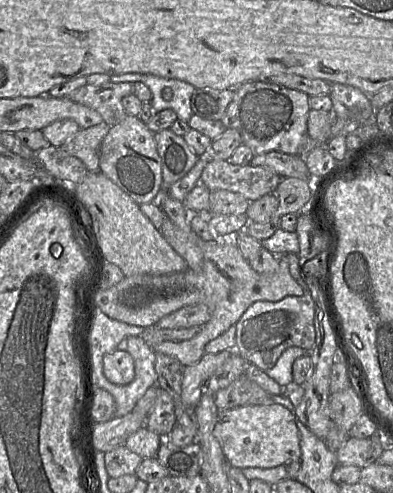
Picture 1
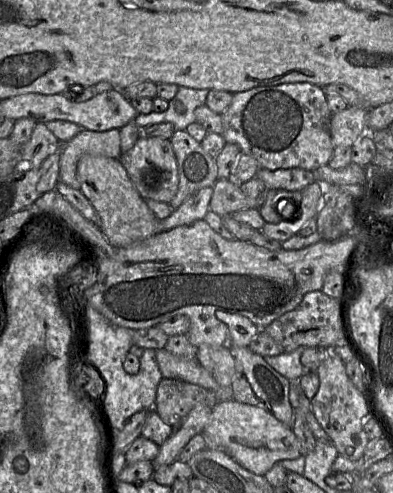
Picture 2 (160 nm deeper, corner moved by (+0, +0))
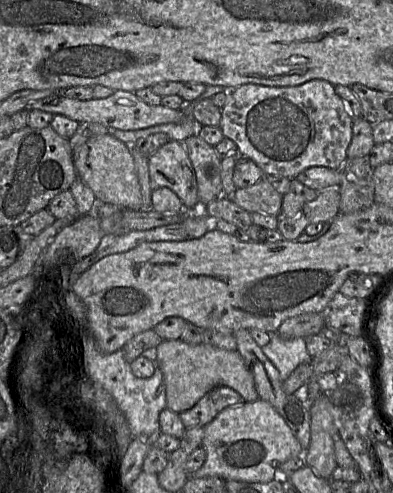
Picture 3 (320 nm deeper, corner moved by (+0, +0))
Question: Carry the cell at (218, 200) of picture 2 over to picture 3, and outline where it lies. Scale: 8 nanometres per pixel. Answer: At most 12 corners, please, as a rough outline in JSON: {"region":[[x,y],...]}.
{"region":[[264,177],[227,195],[250,213],[279,216],[284,194]]}

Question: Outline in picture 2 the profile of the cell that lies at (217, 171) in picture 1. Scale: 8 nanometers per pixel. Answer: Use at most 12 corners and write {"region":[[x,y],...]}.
{"region":[[300,167],[260,168],[255,177],[269,189],[301,191],[315,181]]}

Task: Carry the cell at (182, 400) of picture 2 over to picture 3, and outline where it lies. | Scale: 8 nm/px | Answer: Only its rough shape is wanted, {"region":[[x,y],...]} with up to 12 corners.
{"region":[[218,386],[179,413],[186,428],[205,427],[223,409],[244,402]]}

